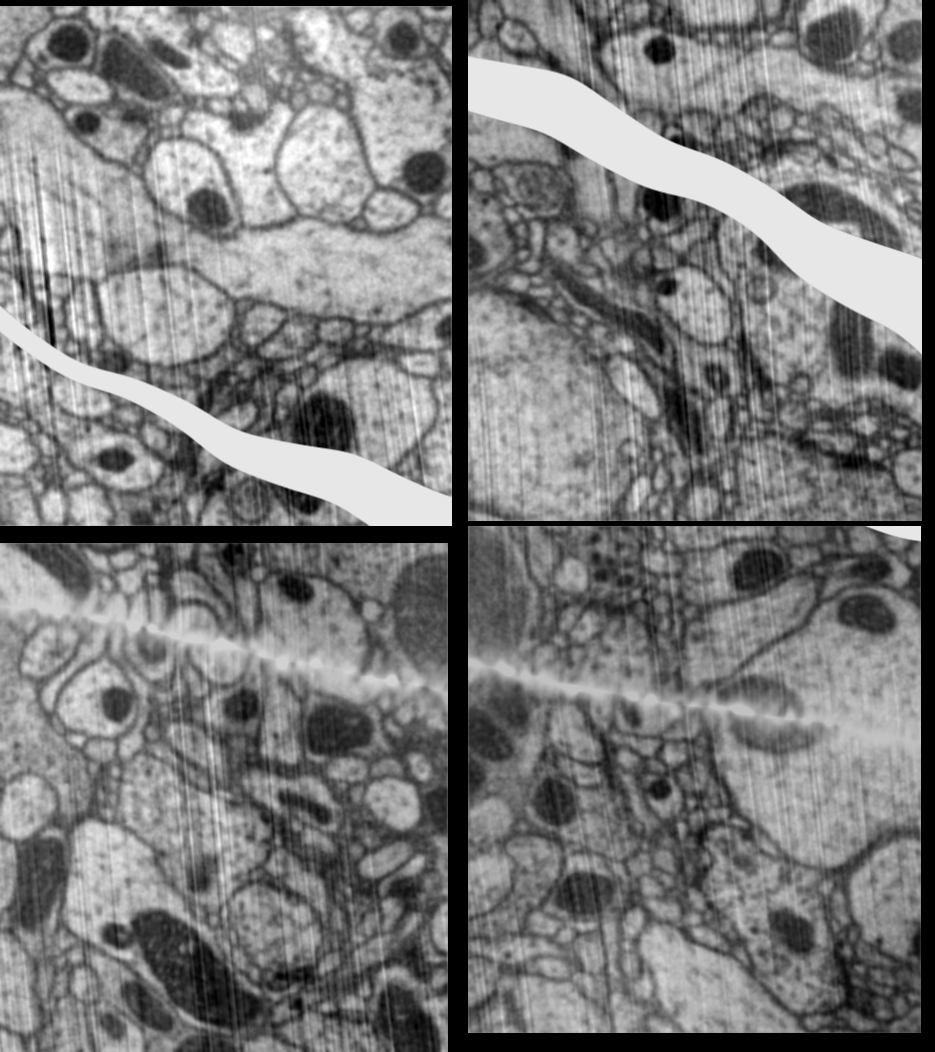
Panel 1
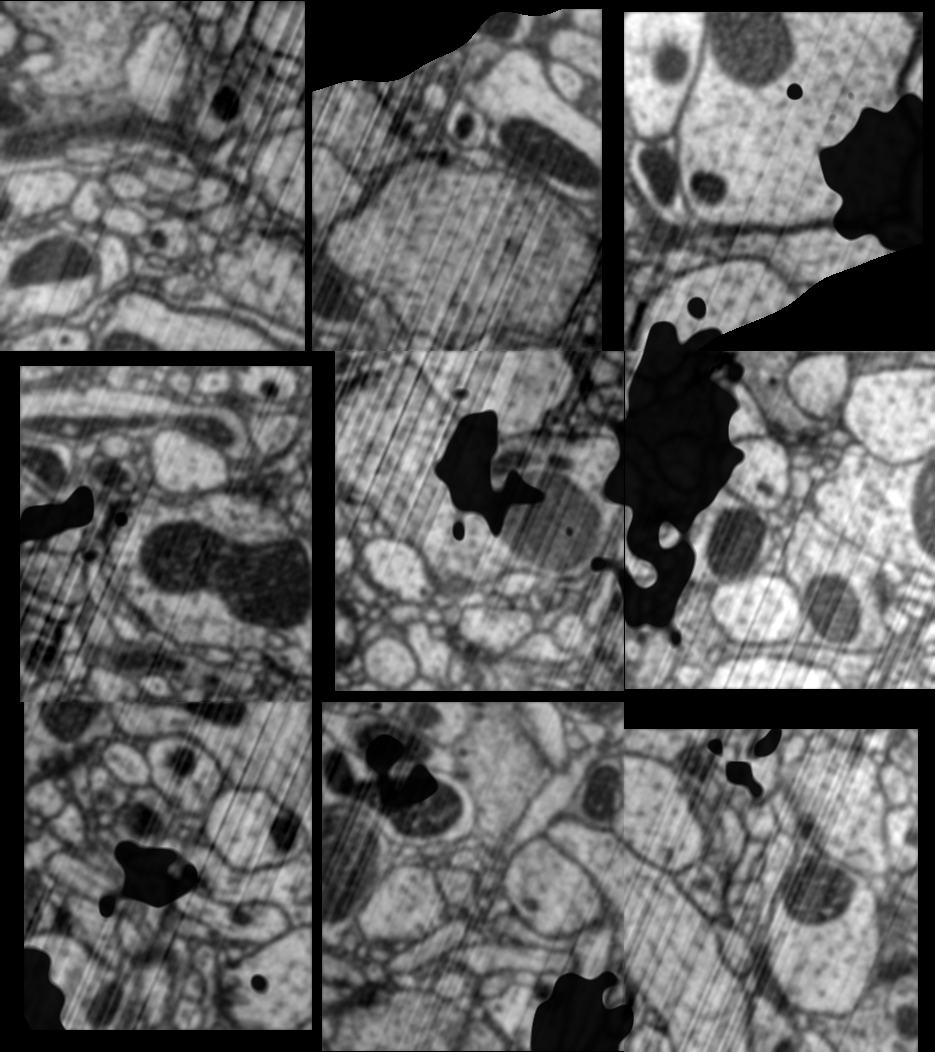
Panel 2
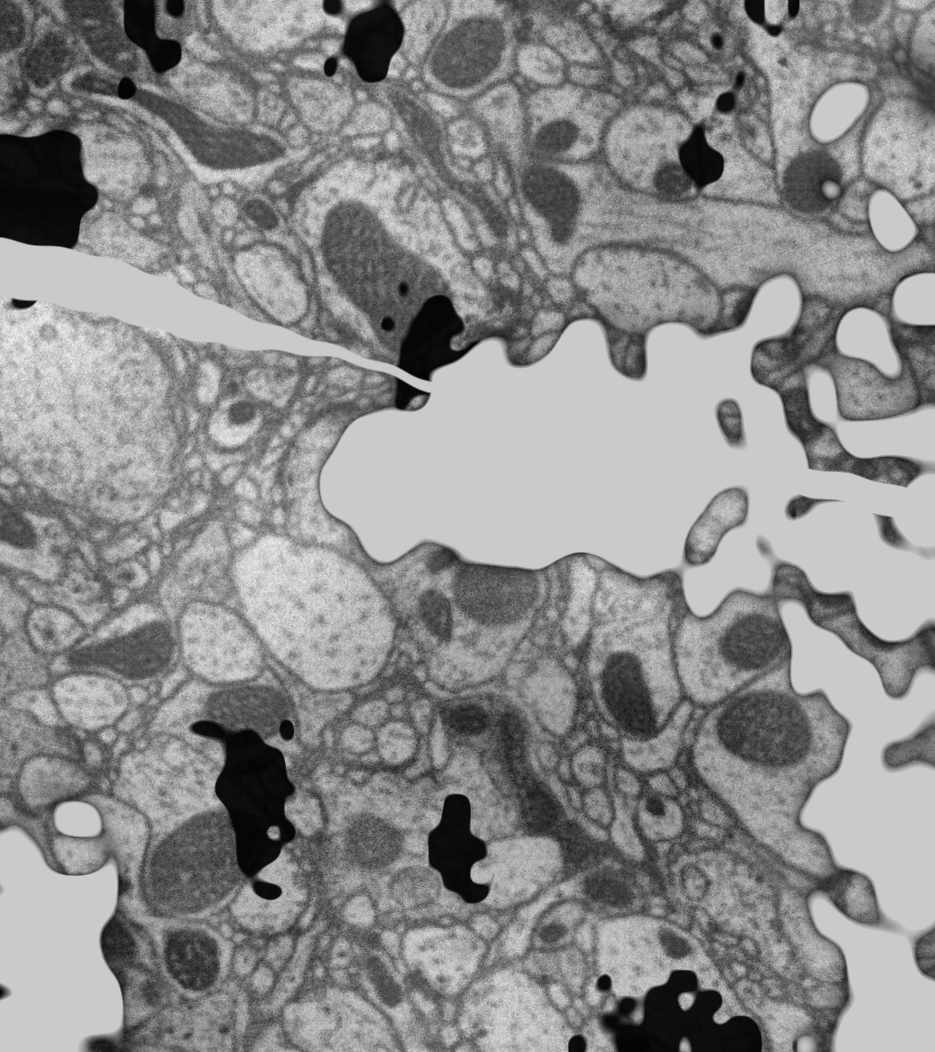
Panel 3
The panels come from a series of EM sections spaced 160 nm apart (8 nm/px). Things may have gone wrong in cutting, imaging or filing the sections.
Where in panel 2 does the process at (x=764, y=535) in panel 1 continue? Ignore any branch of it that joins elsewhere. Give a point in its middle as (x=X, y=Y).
(x=838, y=792)

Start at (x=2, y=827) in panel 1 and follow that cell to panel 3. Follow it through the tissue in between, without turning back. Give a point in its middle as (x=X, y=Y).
(x=46, y=780)

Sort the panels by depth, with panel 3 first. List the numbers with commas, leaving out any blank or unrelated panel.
3, 2, 1

